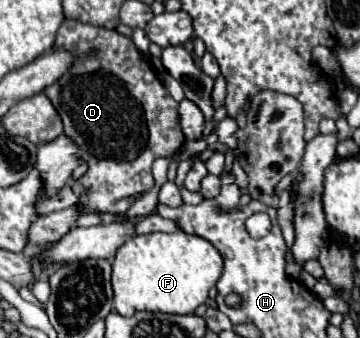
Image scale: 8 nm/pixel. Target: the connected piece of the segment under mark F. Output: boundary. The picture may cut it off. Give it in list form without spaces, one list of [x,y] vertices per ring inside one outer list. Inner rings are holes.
[[[182,231],[176,233],[148,233],[126,241],[114,257],[112,263],[112,289],[114,289],[114,307],[120,315],[132,317],[136,311],[162,311],[174,315],[192,315],[198,305],[206,303],[210,289],[222,275],[222,257],[212,243],[198,235],[188,235]]]

